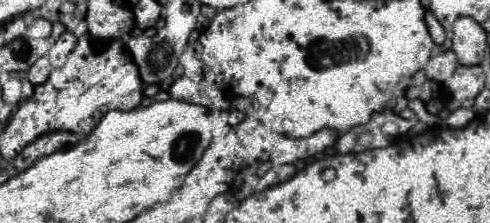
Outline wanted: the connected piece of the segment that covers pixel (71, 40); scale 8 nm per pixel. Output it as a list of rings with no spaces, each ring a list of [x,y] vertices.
[[[64,32],[64,34],[62,34],[62,36],[52,44],[52,48],[50,48],[48,56],[46,56],[46,58],[50,60],[50,66],[52,66],[52,68],[60,68],[60,66],[64,64],[64,60],[68,58],[68,54],[72,52],[74,44],[76,44],[74,34]]]

